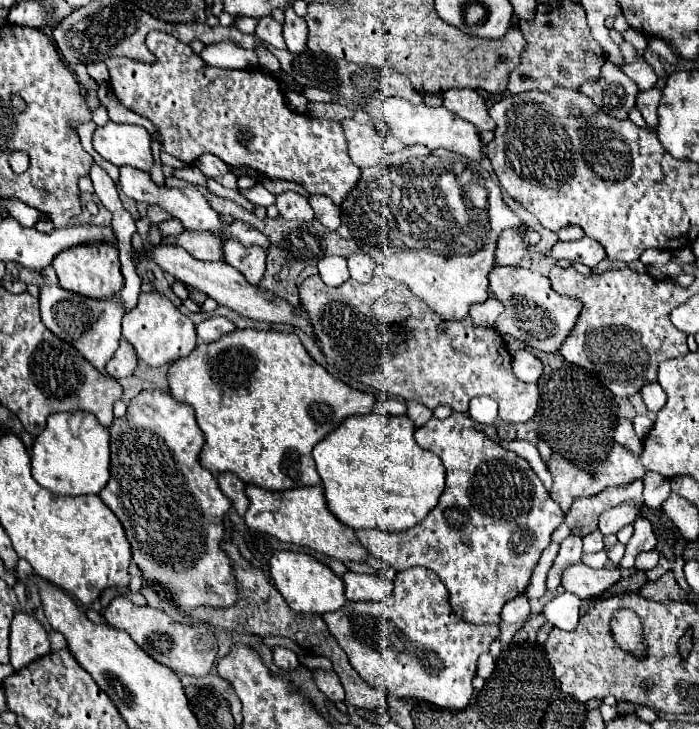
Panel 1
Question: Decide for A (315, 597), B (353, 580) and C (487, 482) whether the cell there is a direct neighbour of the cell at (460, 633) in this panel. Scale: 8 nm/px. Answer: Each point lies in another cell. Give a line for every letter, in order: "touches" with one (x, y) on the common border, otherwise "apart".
A: touches (334, 610)
B: touches (375, 601)
C: touches (448, 595)

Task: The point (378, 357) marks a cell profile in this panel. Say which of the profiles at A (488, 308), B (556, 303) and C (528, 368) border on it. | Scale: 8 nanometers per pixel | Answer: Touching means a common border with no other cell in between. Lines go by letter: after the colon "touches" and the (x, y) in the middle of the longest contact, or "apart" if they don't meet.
A: touches (477, 323)
B: touches (497, 331)
C: touches (514, 374)

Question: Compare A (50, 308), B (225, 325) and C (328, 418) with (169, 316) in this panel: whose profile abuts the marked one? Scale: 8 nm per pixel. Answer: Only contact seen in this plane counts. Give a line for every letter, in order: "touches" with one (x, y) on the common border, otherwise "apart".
A: touches (120, 325)
B: touches (196, 334)
C: touches (185, 356)

